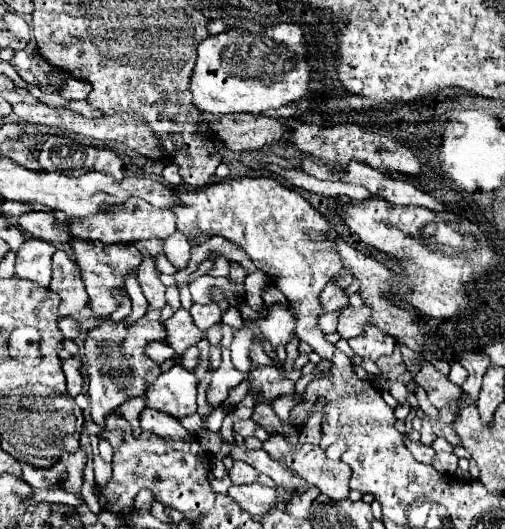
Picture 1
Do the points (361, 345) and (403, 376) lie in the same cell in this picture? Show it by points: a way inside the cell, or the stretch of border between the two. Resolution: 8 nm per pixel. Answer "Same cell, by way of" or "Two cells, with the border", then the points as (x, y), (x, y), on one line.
Two cells, with the border (376, 360), (382, 356), (389, 356), (394, 351), (394, 346), (396, 345), (396, 343)

